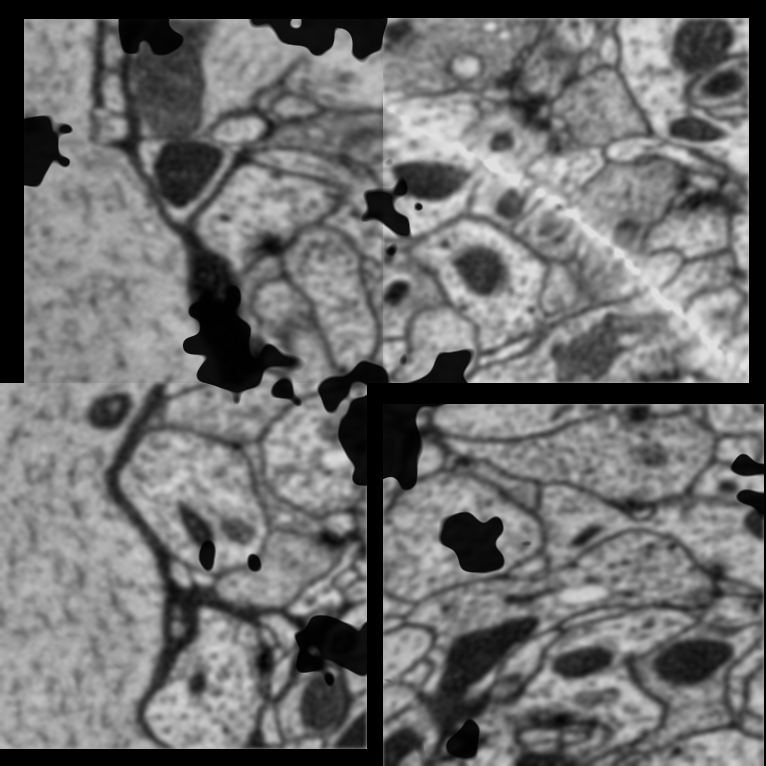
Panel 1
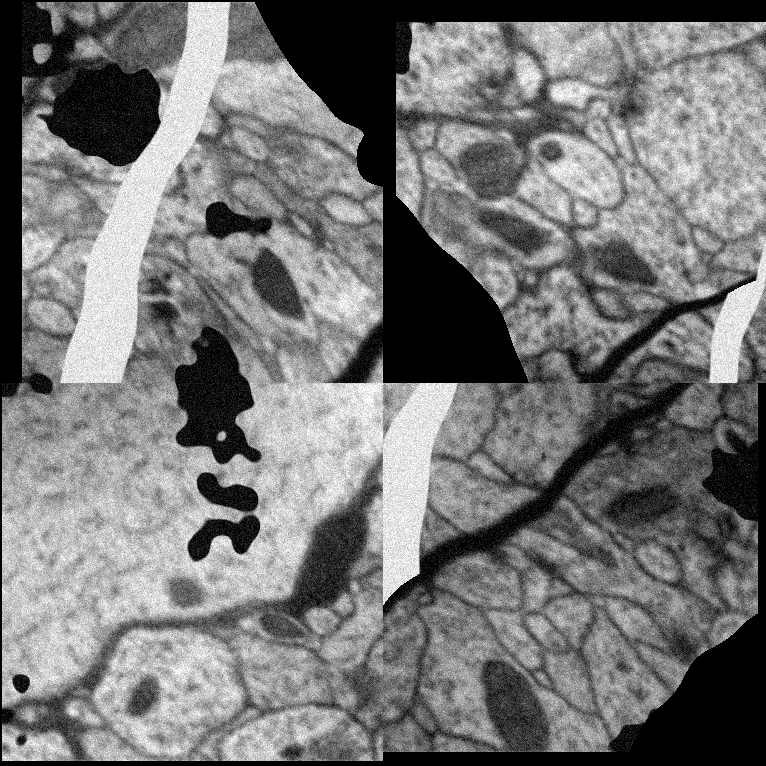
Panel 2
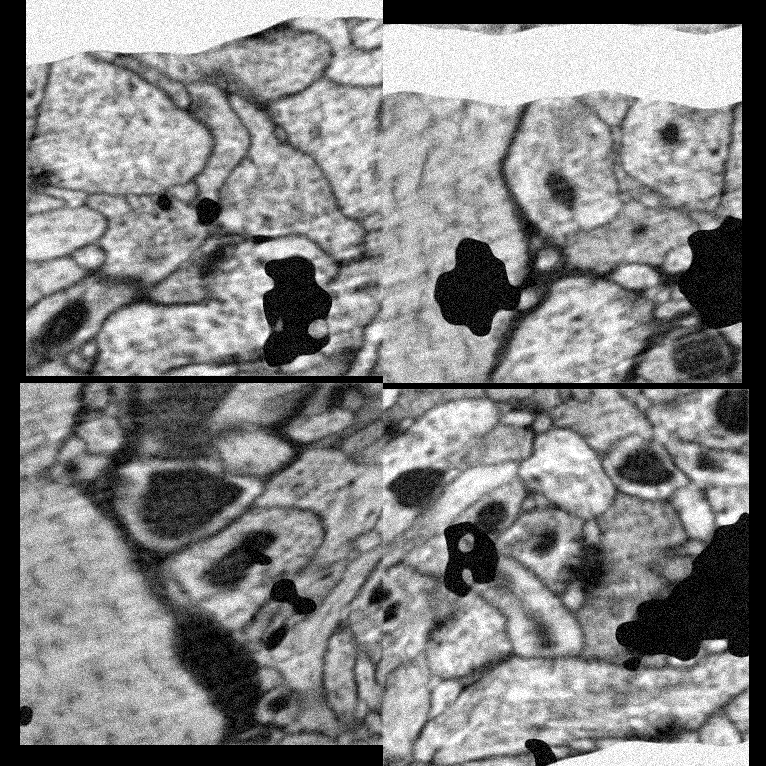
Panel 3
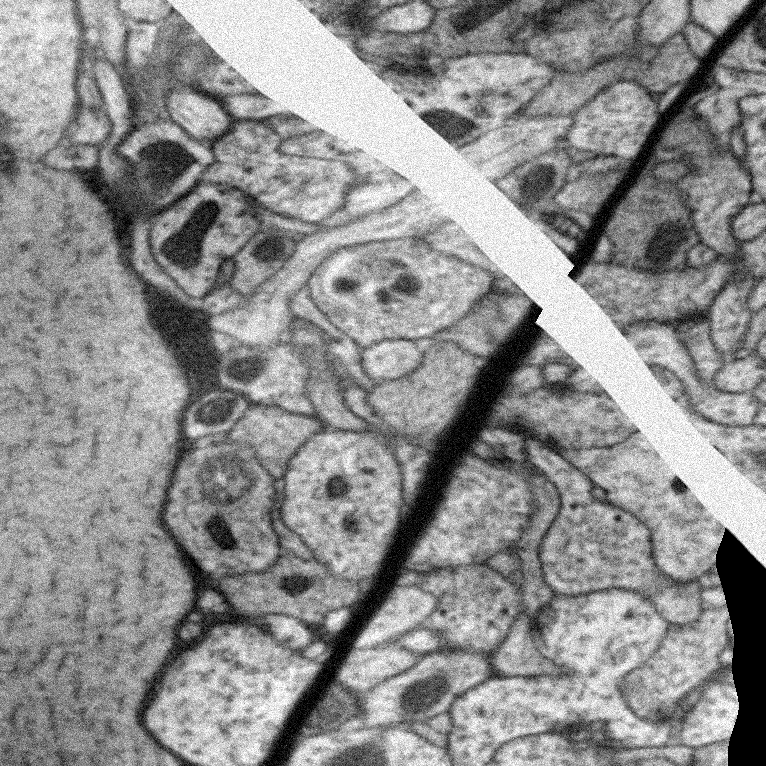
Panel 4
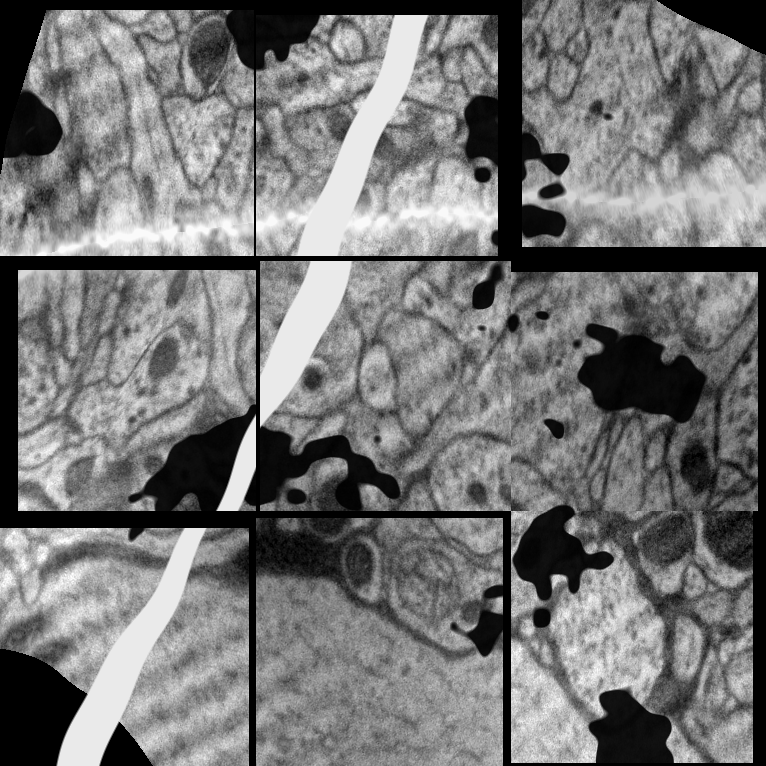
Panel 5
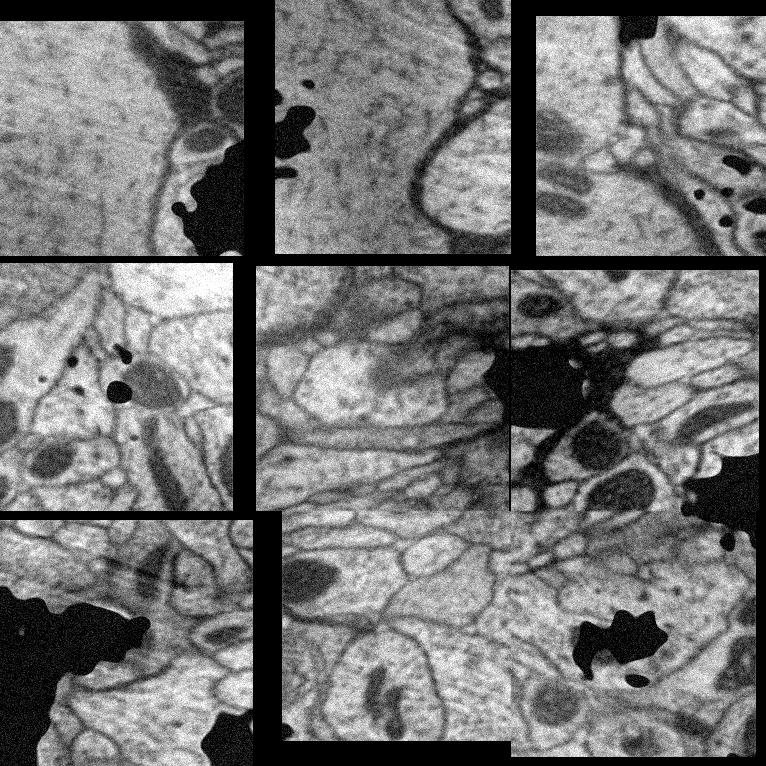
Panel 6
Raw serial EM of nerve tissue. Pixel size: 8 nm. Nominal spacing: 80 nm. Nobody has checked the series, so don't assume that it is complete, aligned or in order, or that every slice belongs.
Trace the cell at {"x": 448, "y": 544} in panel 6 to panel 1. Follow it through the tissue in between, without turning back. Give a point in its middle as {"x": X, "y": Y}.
{"x": 387, "y": 357}

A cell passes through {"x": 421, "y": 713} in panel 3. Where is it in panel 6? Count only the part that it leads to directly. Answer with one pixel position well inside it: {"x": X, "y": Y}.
{"x": 453, "y": 597}

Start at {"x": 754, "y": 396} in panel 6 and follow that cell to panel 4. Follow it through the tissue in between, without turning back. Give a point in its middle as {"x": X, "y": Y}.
{"x": 428, "y": 691}

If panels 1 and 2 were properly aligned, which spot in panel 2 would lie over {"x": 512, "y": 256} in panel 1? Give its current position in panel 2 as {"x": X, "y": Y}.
{"x": 590, "y": 407}

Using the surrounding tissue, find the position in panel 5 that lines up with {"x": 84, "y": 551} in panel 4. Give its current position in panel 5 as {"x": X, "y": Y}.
{"x": 462, "y": 742}

